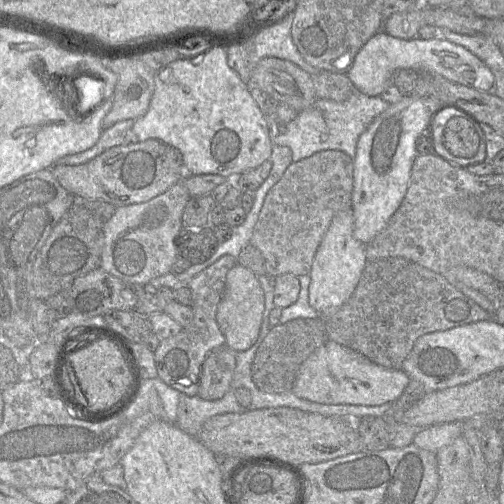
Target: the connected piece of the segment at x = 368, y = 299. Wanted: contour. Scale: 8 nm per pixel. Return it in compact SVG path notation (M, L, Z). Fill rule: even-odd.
M384 258L368 262L349 299L333 312L320 316L329 340L359 352L377 365L397 370L401 369L403 361L419 337L493 318L443 275L404 258Z

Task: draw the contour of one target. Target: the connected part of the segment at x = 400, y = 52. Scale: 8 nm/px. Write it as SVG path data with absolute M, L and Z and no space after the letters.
M385 31L377 32L356 54L347 76L358 91L367 96L379 96L393 84L393 76L400 69L435 73L443 78L482 92L493 92L494 75L477 56L463 46L441 37L434 39L400 39Z

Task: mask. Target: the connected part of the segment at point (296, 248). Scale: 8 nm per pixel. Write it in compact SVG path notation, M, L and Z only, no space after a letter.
M339 150L319 151L293 161L287 167L281 179L268 191L250 241L262 253L268 276L276 277L286 273L301 276L310 273L317 249L334 216L351 209L353 184L353 159Z

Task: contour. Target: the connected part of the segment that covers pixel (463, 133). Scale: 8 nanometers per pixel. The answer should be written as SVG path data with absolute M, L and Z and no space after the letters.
M455 108L445 111L447 123L443 131L443 144L455 157L471 158L472 164L486 159L486 140L478 121Z

